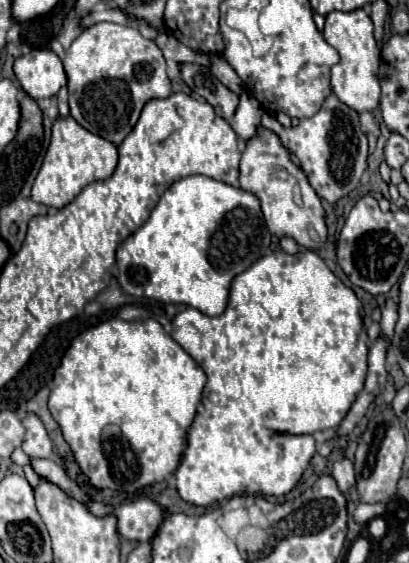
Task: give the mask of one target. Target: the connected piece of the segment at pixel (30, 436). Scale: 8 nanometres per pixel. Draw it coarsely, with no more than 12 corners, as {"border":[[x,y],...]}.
{"border":[[26,413],[22,449],[34,459],[50,459],[54,449],[42,421]]}

